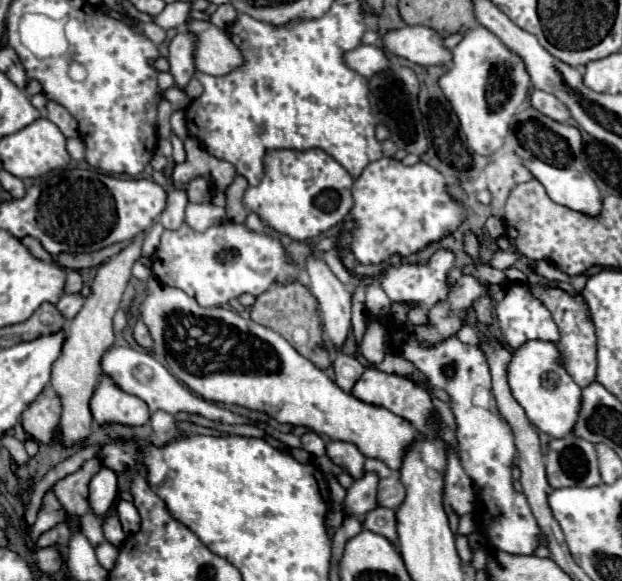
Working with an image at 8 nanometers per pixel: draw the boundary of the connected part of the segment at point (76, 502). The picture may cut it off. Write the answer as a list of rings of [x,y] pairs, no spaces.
[[[92,458],[92,460],[84,462],[84,466],[78,472],[74,472],[54,484],[52,490],[68,514],[82,518],[84,514],[90,512],[88,482],[100,468],[102,468],[100,462]]]

